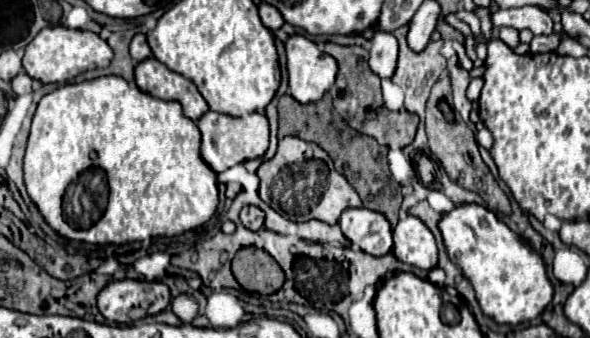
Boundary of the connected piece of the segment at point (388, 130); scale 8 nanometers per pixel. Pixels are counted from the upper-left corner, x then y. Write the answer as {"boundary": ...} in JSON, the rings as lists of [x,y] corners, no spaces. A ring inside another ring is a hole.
{"boundary":[[[328,42],[324,48],[326,54],[334,56],[338,62],[338,78],[330,90],[334,100],[334,110],[348,122],[350,128],[372,136],[378,144],[388,148],[404,148],[414,140],[418,128],[418,116],[408,114],[394,114],[384,106],[382,92],[380,92],[380,78],[368,66],[368,52],[362,46],[338,46]]]}

